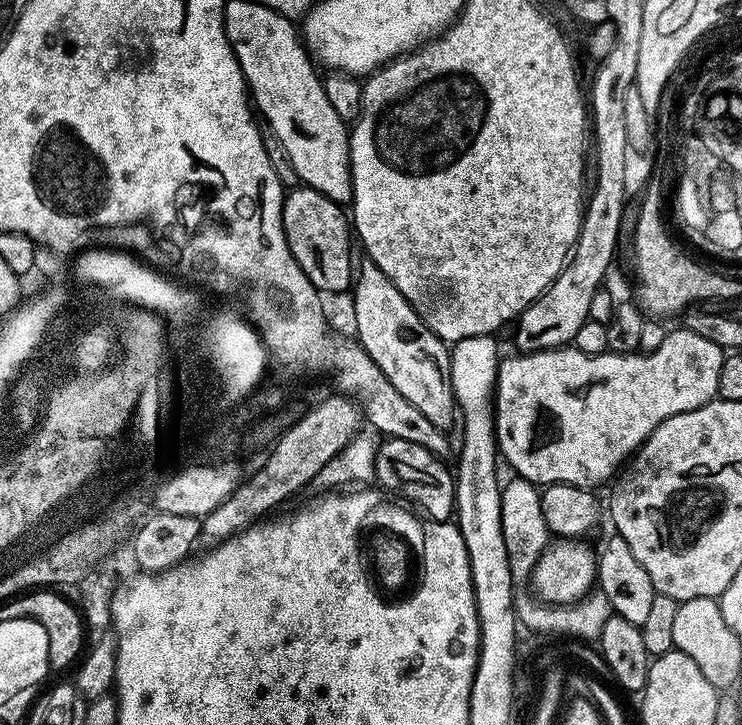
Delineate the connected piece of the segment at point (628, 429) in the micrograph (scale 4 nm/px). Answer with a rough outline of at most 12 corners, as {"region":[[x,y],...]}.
{"region":[[505,355],[496,443],[515,475],[589,490],[666,418],[716,396],[726,355]]}

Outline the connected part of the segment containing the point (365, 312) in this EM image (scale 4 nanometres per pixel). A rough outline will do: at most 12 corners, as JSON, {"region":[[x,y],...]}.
{"region":[[372,260],[356,338],[418,414],[457,423],[450,348]]}

